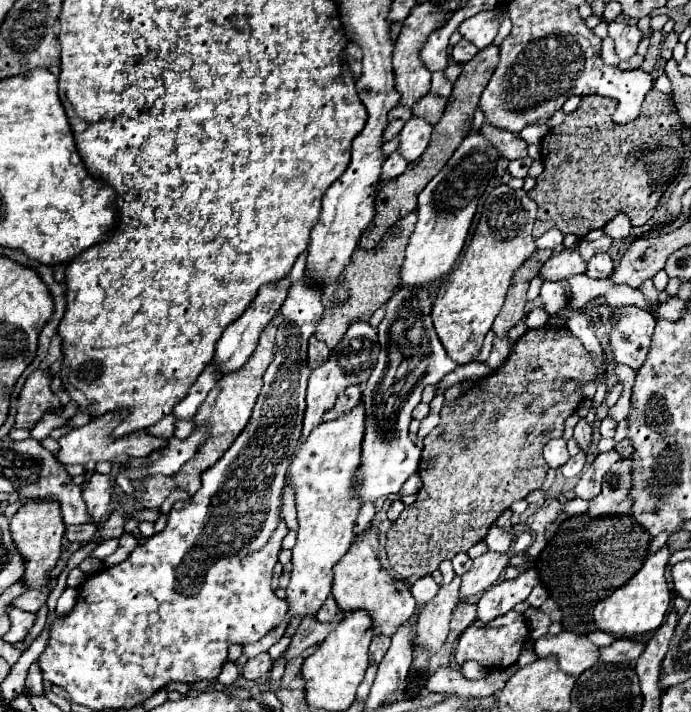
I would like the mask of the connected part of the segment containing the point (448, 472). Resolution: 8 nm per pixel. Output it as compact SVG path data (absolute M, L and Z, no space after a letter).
M534 329L526 331L512 349L508 361L482 381L476 381L462 397L452 405L444 405L440 423L424 437L422 459L418 475L422 487L418 499L404 507L400 517L392 523L386 533L386 555L390 567L406 579L408 585L420 577L430 575L446 559L452 559L460 551L468 551L472 545L482 541L492 523L518 499L524 499L534 489L540 489L548 471L548 463L542 457L544 443L562 437L564 421L572 415L582 395L562 395L562 383L572 377L576 381L590 381L596 377L596 369L590 361L584 345L566 329Z

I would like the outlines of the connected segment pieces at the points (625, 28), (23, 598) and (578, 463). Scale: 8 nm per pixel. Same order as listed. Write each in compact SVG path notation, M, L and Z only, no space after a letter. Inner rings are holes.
M616 21L608 25L608 37L614 39L616 55L620 57L620 61L630 59L636 53L638 43L642 39L636 25L626 25L626 23L616 23Z
M48 585L46 587L42 587L40 591L36 589L36 591L28 591L28 593L24 593L24 595L20 595L20 597L16 597L14 601L12 601L12 605L14 607L20 607L20 609L24 609L24 611L36 611L36 609L40 609L40 605L44 603L44 599L48 597Z
M578 453L578 455L570 457L570 459L566 461L566 465L562 465L562 475L564 475L566 479L576 477L576 475L582 471L582 467L584 467L584 455Z

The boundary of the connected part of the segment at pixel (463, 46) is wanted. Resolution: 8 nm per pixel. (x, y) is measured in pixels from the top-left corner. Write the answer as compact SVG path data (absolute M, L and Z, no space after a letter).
M460 39L460 43L452 49L452 59L462 65L462 63L468 63L476 53L478 53L478 49L470 41Z

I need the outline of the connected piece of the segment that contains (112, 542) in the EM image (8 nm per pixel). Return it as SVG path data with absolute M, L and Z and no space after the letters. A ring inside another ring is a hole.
M108 539L108 541L104 541L104 543L100 543L94 551L92 551L92 557L98 557L98 559L106 559L108 555L112 555L114 551L118 549L118 539Z

